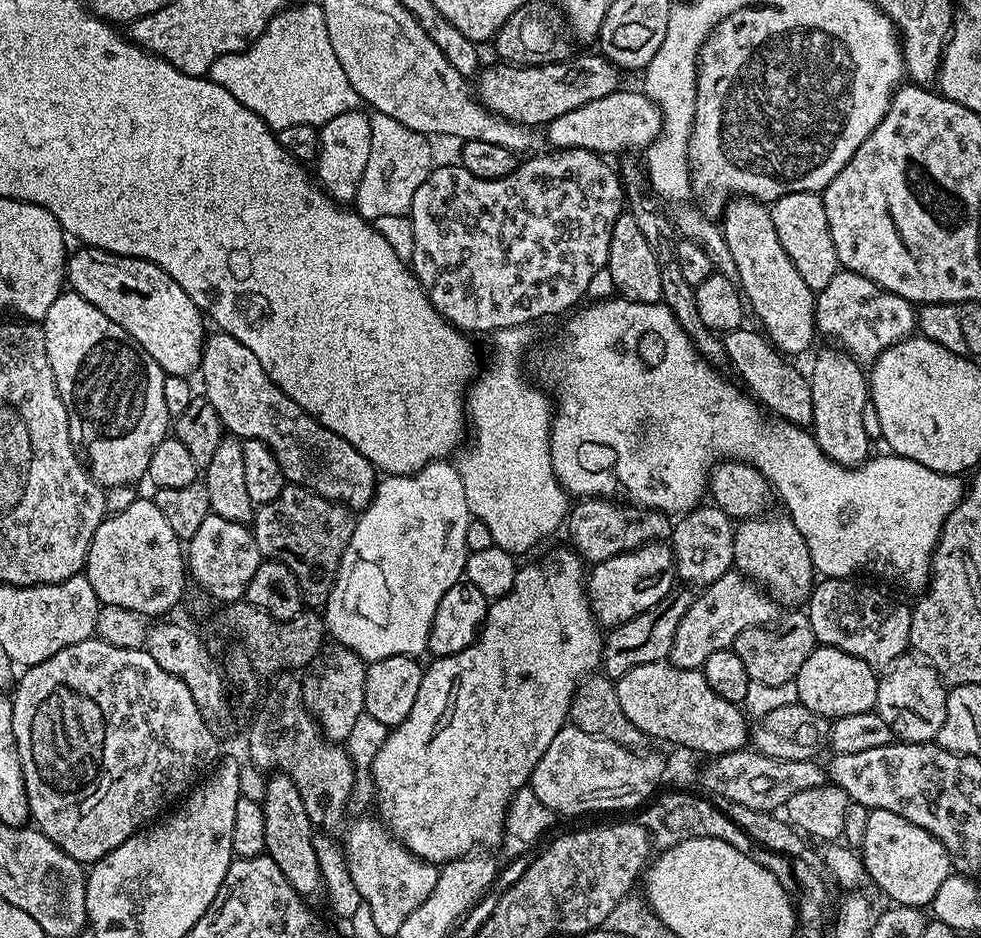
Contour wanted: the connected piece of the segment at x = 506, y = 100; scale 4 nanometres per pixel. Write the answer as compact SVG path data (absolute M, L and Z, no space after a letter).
M603 54L595 55L577 55L559 64L517 66L496 62L493 68L485 67L475 77L474 92L484 107L502 119L525 126L546 126L554 118L562 118L562 114L586 106L586 102L598 102L598 98L621 91L621 69L611 64Z

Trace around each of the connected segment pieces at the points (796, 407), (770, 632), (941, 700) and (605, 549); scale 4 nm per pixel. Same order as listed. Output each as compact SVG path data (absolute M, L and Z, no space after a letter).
M741 326L732 332L723 333L722 336L724 352L728 355L733 370L737 372L735 375L742 381L743 387L775 417L788 420L792 424L811 425L814 402L809 377L805 373L803 376L792 365L795 363L791 359L781 355L768 336L759 331L756 333L754 329L748 327Z
M800 610L789 612L792 612L789 616L781 615L771 624L756 624L753 628L742 630L742 634L738 634L732 643L732 651L742 658L746 674L754 682L762 682L765 686L782 686L795 680L798 670L802 670L802 662L806 662L806 658L810 658L818 646L807 615Z
M905 654L879 677L875 711L892 727L893 737L910 744L935 741L938 730L946 719L948 688L932 665L923 658Z
M580 498L571 505L566 521L566 532L568 528L568 536L570 539L572 539L572 541L570 541L571 547L578 555L580 555L581 560L587 562L589 565L593 565L602 563L602 561L604 561L606 558L614 558L615 556L617 556L618 554L622 554L623 552L629 552L630 550L634 550L635 548L640 548L642 545L649 542L667 541L669 537L671 537L672 526L673 521L669 519L669 517L665 515L665 513L657 512L650 508L642 508L639 506L625 506L623 503L617 502L612 498Z

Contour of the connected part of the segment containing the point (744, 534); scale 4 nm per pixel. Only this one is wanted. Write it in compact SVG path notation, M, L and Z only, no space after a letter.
M765 514L763 516L753 516L751 520L742 520L736 524L736 533L734 534L734 568L741 572L749 580L756 581L777 605L792 604L788 606L807 605L808 597L812 595L814 587L814 569L812 559L810 558L810 546L806 546L806 538L794 526L791 516L781 514L781 516L772 516Z

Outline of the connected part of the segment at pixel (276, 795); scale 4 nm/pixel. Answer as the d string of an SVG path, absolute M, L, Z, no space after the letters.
M272 774L262 795L264 821L266 822L266 842L264 852L282 870L286 882L294 886L299 896L312 898L321 891L322 883L318 854L315 852L314 825L306 814L306 806L298 794L298 786L286 775Z

